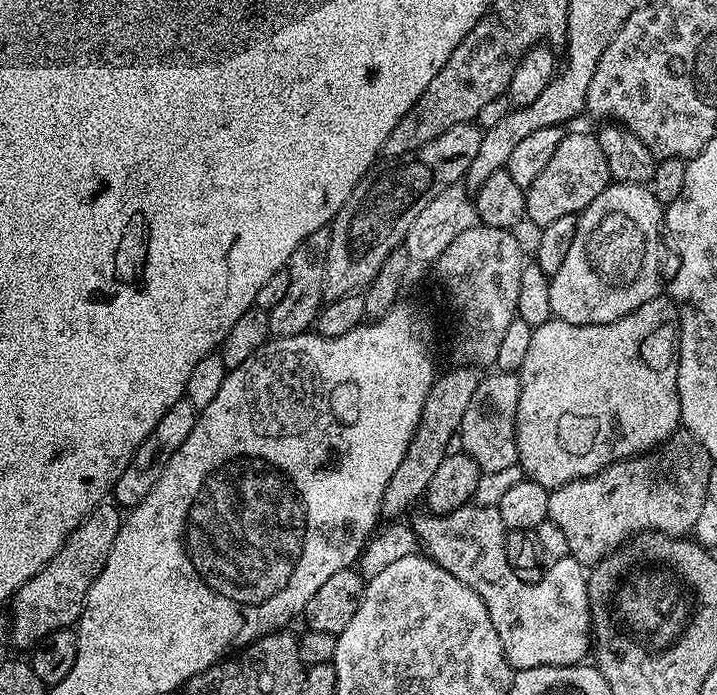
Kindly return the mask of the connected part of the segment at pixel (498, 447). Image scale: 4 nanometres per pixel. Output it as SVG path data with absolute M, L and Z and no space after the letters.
M493 371L493 376L484 376L478 390L474 390L474 398L470 398L470 406L466 406L466 414L462 414L460 431L461 446L465 454L478 462L481 473L494 470L506 470L506 466L514 466L516 459L516 415L518 414L518 398L520 397L520 377L515 372Z

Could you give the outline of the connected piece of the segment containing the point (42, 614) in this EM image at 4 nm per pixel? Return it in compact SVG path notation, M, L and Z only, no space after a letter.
M105 502L87 516L82 523L68 535L67 542L60 553L52 559L26 586L16 591L10 601L10 640L25 650L36 647L37 642L52 632L72 628L84 613L84 603L88 601L88 591L98 578L110 546L122 523L122 512L115 503Z

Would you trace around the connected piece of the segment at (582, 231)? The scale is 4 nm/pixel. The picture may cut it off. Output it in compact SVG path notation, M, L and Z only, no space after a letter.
M615 182L608 185L590 206L586 206L583 212L579 213L576 222L576 233L574 242L570 242L570 250L566 253L566 259L562 261L562 266L558 266L556 273L550 277L550 306L552 315L555 319L574 322L575 324L609 324L650 302L655 296L661 295L662 284L660 288L660 232L662 236L662 221L664 218L664 208L656 200L656 195L651 187L642 184L617 184Z

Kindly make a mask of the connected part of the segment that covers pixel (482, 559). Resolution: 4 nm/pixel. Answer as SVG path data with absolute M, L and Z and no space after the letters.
M469 502L463 508L439 514L421 510L416 517L411 517L410 523L412 531L416 533L431 560L442 566L442 570L450 570L450 574L454 574L458 582L466 582L466 586L470 586L470 590L474 590L478 598L486 602L486 610L490 610L490 622L494 622L494 630L498 630L502 650L513 670L538 666L570 666L581 663L587 652L589 655L594 641L585 565L566 555L560 560L552 560L545 567L541 580L518 578L518 574L510 570L510 562L506 562L506 529L500 522L499 507L484 508L480 504Z

